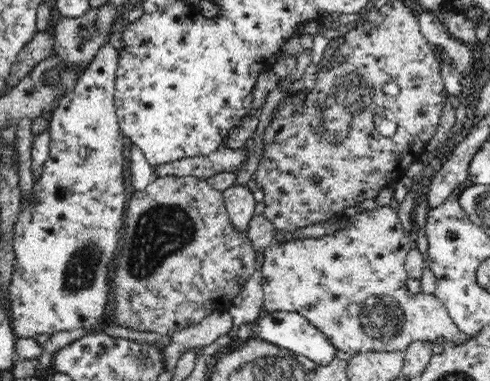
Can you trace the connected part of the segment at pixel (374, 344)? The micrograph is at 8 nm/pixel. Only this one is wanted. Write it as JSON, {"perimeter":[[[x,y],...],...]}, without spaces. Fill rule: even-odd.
{"perimeter":[[[381,203],[378,204],[378,208],[373,211],[362,211],[358,215],[348,218],[347,224],[344,229],[339,229],[336,232],[326,234],[326,236],[320,236],[318,238],[303,238],[286,240],[283,242],[275,243],[266,249],[264,253],[263,267],[262,267],[262,286],[263,286],[263,307],[267,311],[294,311],[304,316],[304,318],[310,321],[316,328],[320,329],[330,343],[334,345],[340,352],[348,352],[351,355],[356,355],[360,352],[370,352],[376,350],[378,352],[394,352],[404,351],[408,348],[408,344],[412,344],[416,341],[436,341],[436,342],[454,342],[463,343],[470,338],[469,334],[464,334],[450,318],[447,308],[440,302],[440,299],[436,298],[433,294],[417,293],[411,294],[408,291],[406,280],[408,280],[408,271],[405,269],[405,260],[407,258],[408,251],[411,249],[410,235],[404,230],[402,222],[398,217],[398,214],[392,207]]]}

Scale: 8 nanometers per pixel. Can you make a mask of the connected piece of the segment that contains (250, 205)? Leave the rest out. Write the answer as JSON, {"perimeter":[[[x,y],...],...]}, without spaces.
{"perimeter":[[[245,185],[230,186],[223,191],[227,214],[237,232],[246,233],[250,220],[255,216],[255,199],[252,191]]]}

